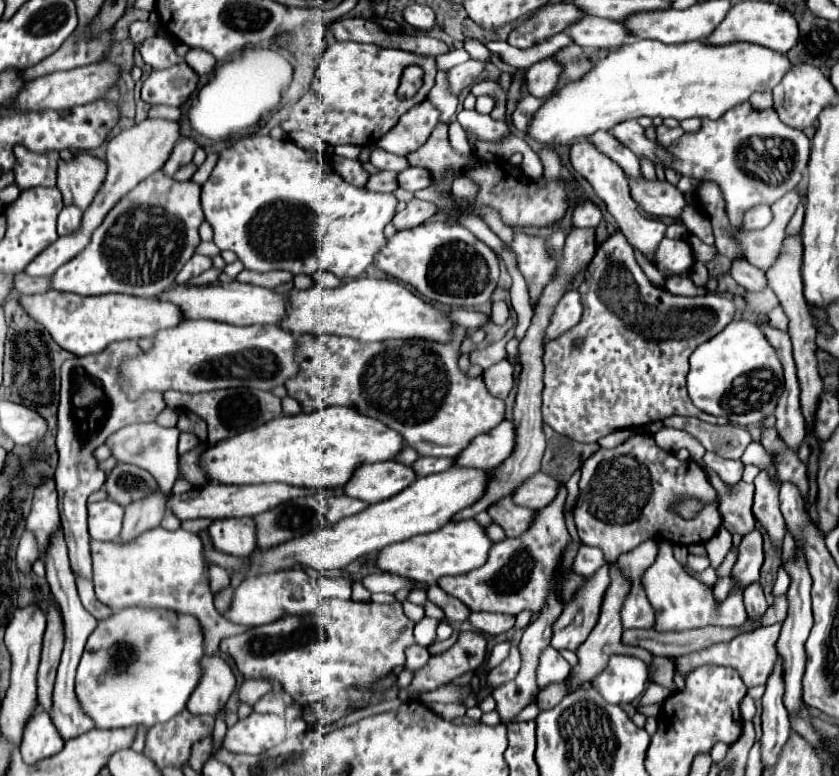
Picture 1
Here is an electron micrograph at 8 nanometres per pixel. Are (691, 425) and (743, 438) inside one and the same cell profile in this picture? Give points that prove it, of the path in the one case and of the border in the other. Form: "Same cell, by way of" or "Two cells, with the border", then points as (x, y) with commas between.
Same cell, by way of (717, 431)

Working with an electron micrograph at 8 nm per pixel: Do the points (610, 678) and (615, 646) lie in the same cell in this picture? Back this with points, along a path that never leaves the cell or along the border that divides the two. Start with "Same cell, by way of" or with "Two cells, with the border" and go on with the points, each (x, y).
Two cells, with the border (592, 684), (592, 682), (607, 668), (609, 659), (616, 654), (637, 656), (639, 659), (644, 661), (648, 668), (648, 682)

